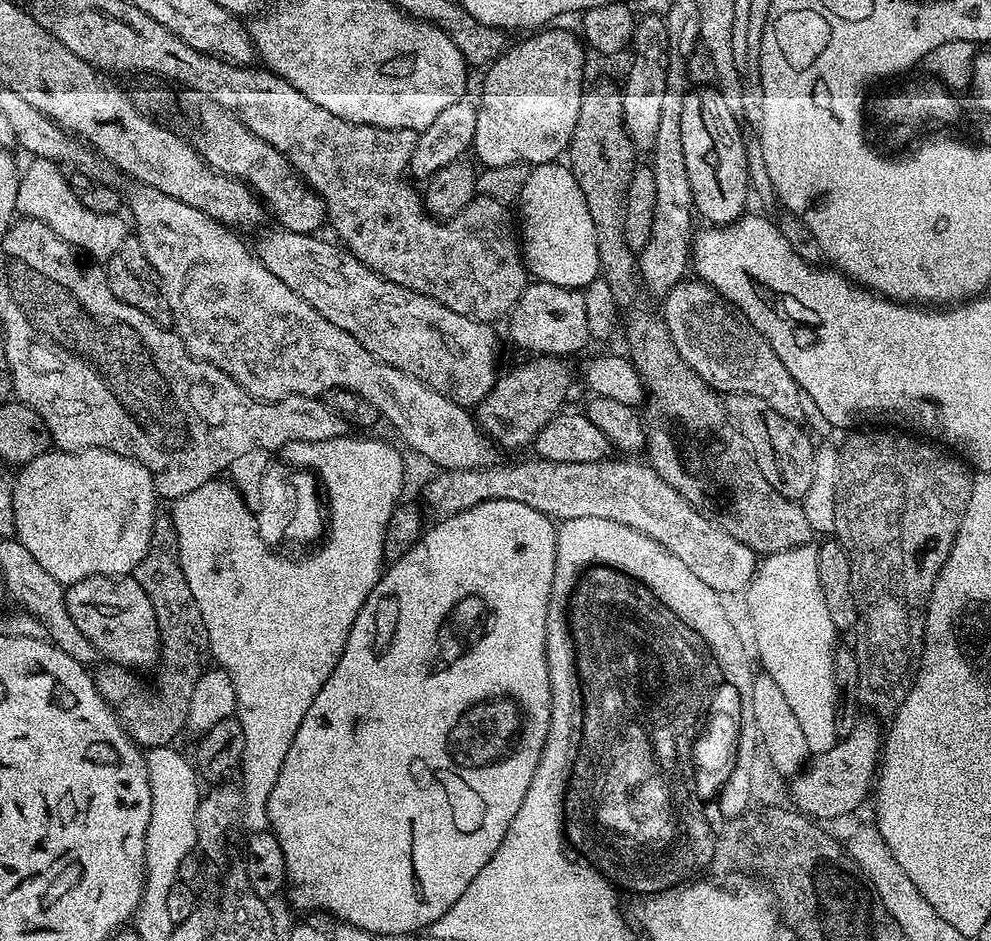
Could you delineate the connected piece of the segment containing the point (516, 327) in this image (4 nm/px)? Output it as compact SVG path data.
M529 283L520 296L520 301L510 313L507 321L512 340L528 354L539 354L553 358L568 358L571 352L580 352L589 343L586 330L586 302L583 291L574 288Z

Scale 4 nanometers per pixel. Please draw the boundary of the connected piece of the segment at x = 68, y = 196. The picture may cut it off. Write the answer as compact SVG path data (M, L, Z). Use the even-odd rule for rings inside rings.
M36 158L31 163L32 165L28 169L25 167L20 173L17 213L21 217L37 220L50 226L50 230L54 230L65 242L81 253L87 254L93 261L111 260L112 255L130 236L129 225L126 220L126 225L124 225L122 215L100 213L88 209L71 188L65 169L61 165L55 164L53 160Z

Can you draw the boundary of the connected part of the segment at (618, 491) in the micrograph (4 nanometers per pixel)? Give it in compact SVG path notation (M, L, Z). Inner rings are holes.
M539 458L524 460L513 468L450 468L437 471L436 477L424 488L424 496L428 504L437 513L437 517L453 516L462 510L470 510L482 502L491 500L509 500L522 502L531 511L542 513L545 518L556 522L573 520L574 518L606 518L615 524L628 524L634 530L646 534L654 542L658 542L670 554L677 556L706 586L713 588L714 592L727 594L727 592L743 593L751 584L758 571L758 556L751 548L747 548L738 538L724 531L713 522L701 509L695 508L682 494L678 494L673 486L667 485L658 476L648 462L635 464L635 459L618 458L612 460L605 458L594 462L550 462Z

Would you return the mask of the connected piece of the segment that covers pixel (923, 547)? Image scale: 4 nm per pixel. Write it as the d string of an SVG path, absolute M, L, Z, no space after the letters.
M856 430L845 435L848 437L844 445L839 445L836 505L831 527L836 531L835 539L840 541L850 558L850 582L858 617L854 629L858 696L863 707L865 704L873 708L877 717L891 718L907 698L912 681L916 679L916 670L924 653L926 613L936 580L964 520L964 511L972 493L973 473L963 459L947 451L939 452L932 445L935 443L925 442L915 435L900 430L864 431L868 430Z

